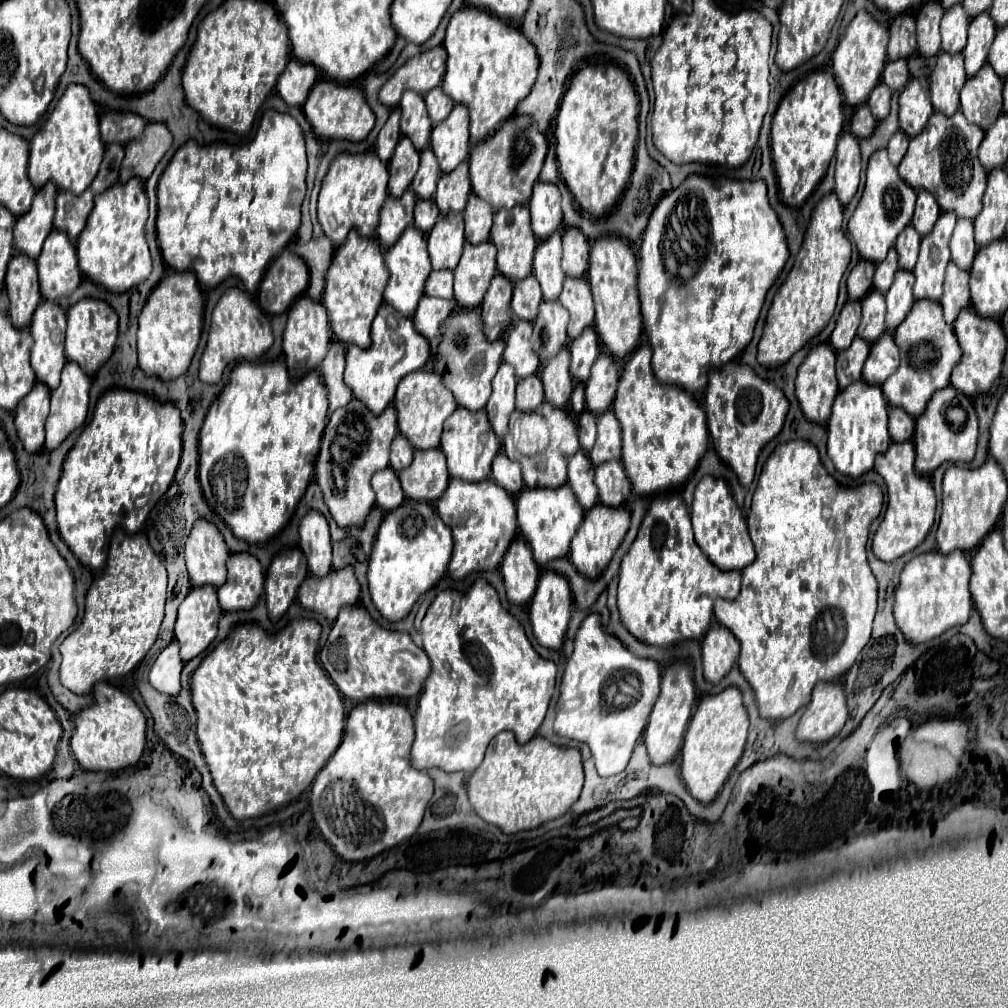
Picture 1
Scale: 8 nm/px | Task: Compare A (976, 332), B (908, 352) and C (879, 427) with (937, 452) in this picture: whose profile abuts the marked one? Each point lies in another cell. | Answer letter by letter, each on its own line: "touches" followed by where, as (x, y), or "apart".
A: touches (961, 391)
B: touches (930, 399)
C: apart

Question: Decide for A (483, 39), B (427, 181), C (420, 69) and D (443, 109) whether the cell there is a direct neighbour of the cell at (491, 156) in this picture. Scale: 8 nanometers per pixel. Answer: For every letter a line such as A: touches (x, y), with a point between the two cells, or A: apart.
A: touches (495, 132)
B: apart
C: apart
D: apart

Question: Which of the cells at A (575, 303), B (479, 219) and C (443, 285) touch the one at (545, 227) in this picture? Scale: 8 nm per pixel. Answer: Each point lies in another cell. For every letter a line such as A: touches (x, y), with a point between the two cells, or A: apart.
A: apart
B: apart
C: apart

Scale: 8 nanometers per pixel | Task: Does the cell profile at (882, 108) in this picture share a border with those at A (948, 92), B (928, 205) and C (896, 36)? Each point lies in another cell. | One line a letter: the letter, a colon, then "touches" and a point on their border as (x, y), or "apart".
A: apart
B: apart
C: apart

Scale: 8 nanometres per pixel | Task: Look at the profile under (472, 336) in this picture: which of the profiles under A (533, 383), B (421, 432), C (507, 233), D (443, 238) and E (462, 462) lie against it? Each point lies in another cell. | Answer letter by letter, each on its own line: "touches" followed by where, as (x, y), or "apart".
A: apart
B: touches (447, 386)
C: apart
D: apart
E: touches (470, 409)

